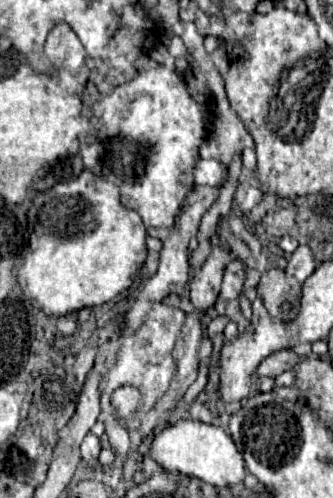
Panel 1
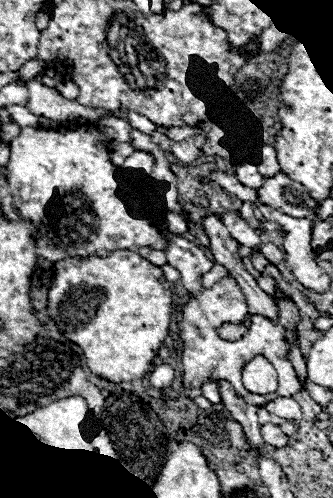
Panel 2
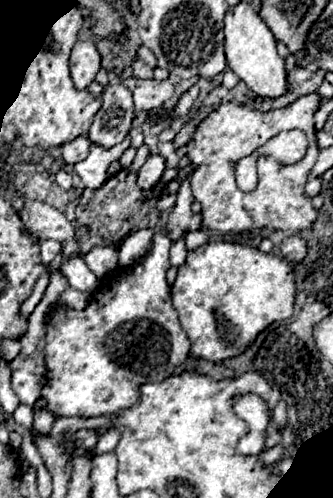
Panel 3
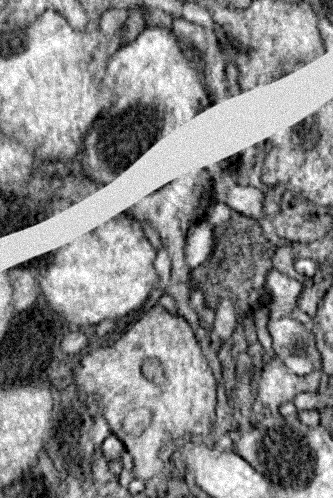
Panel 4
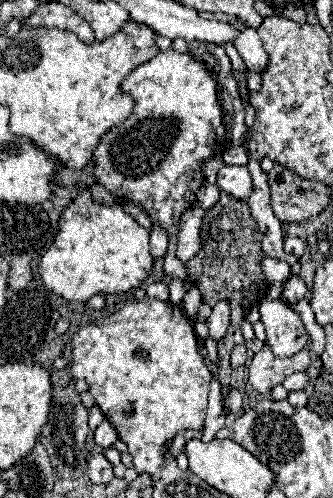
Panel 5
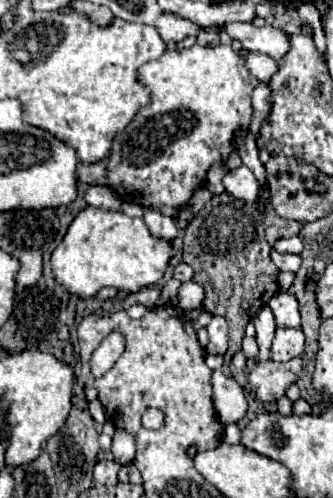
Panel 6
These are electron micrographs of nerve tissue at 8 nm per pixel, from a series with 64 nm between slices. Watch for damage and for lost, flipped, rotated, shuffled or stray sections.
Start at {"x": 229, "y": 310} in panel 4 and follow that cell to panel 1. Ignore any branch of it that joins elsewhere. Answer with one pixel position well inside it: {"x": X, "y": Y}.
{"x": 235, "y": 278}

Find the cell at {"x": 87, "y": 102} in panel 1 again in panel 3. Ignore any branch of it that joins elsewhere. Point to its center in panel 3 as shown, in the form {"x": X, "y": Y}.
{"x": 108, "y": 439}

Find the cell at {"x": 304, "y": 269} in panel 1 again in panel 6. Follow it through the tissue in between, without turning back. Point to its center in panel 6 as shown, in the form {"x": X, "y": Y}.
{"x": 287, "y": 310}

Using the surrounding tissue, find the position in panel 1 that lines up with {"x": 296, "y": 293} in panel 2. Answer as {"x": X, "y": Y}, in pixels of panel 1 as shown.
{"x": 214, "y": 377}

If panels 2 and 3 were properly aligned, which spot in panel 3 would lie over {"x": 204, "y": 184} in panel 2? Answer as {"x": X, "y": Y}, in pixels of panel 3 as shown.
{"x": 99, "y": 215}

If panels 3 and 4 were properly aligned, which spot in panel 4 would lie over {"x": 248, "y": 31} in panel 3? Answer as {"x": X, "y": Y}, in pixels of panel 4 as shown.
{"x": 238, "y": 490}

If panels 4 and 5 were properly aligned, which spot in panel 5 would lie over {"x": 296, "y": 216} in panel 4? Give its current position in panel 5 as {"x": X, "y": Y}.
{"x": 283, "y": 192}

